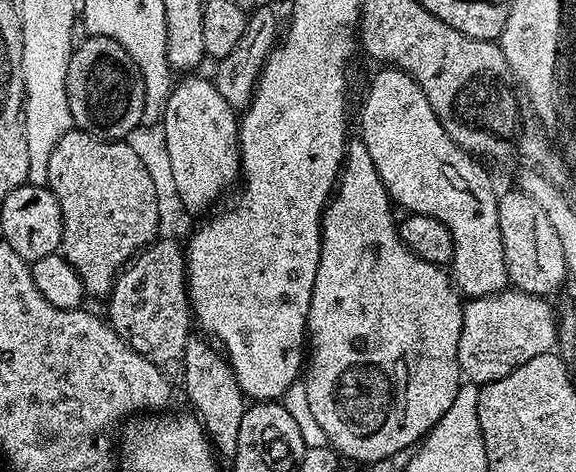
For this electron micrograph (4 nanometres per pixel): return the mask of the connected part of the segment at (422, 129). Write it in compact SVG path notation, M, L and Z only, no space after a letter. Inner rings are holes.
M381 66L378 67L378 69L378 72L369 80L369 89L365 92L365 102L361 106L361 132L359 132L359 139L367 146L367 154L371 154L371 162L375 162L375 170L379 174L383 186L389 191L390 200L393 201L398 209L406 208L404 210L406 213L439 218L439 222L443 222L443 226L447 226L447 230L451 230L451 236L453 238L451 279L462 297L493 296L496 292L506 291L507 285L509 284L509 270L507 268L507 262L505 261L505 255L503 254L503 238L499 234L499 206L497 205L499 192L498 189L493 189L493 184L489 181L488 174L485 173L484 166L486 165L482 163L480 159L474 158L468 152L464 152L463 149L450 138L447 130L443 130L439 118L435 118L435 110L431 110L431 102L427 102L423 90L414 82L411 76L408 76L402 68Z

